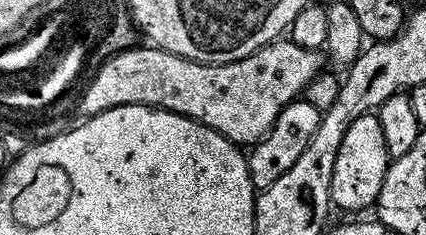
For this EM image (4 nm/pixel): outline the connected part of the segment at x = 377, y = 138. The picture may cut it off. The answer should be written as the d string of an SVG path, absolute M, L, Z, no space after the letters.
M375 113L363 114L346 128L346 136L342 136L342 145L338 148L338 160L334 160L334 176L332 177L332 206L341 206L344 210L364 210L375 207L376 197L382 188L382 180L386 176L389 164L386 139L382 136L382 124Z

